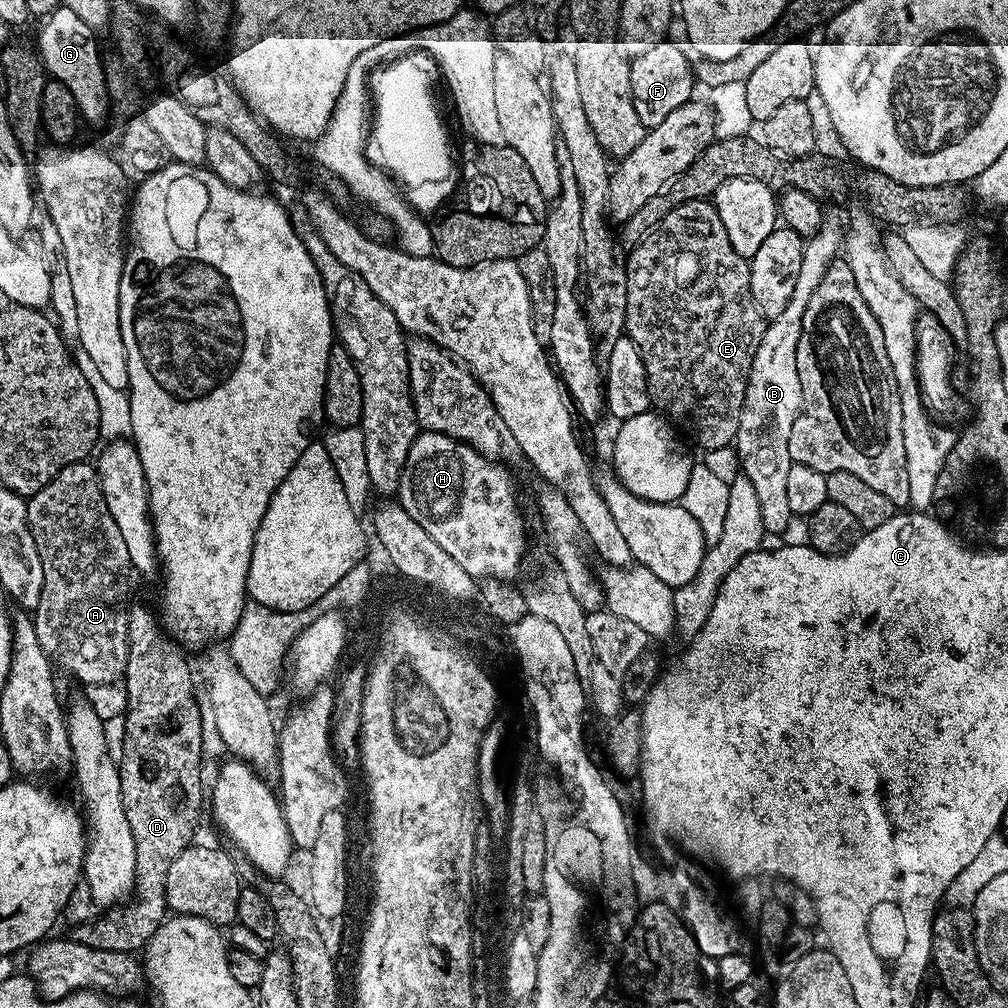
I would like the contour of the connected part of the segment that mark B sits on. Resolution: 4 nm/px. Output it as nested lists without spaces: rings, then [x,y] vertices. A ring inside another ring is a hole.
[[[825,222],[813,236],[807,237],[802,254],[802,270],[798,270],[798,282],[794,282],[794,294],[786,302],[782,314],[767,321],[762,342],[754,354],[750,378],[740,411],[734,449],[740,455],[739,471],[750,478],[750,486],[758,494],[765,533],[780,534],[790,522],[793,514],[790,501],[786,499],[786,478],[793,464],[790,458],[790,430],[803,409],[802,382],[798,382],[798,338],[802,334],[802,318],[818,282],[826,270],[837,259],[836,251],[842,248],[842,228],[832,222]]]

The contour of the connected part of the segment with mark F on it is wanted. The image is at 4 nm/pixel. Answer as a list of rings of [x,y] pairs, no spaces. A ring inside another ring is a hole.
[[[672,38],[660,40],[646,49],[641,56],[631,61],[630,94],[634,102],[634,111],[647,130],[658,126],[673,110],[678,110],[686,101],[693,99],[694,68],[688,56],[672,41]]]

